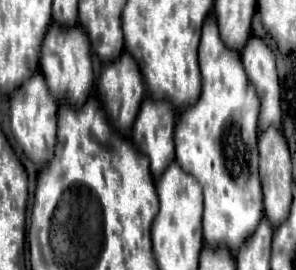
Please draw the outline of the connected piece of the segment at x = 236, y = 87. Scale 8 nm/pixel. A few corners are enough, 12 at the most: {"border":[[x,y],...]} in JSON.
{"border":[[208,16],[200,98],[176,162],[204,194],[204,242],[260,224],[260,98]]}

